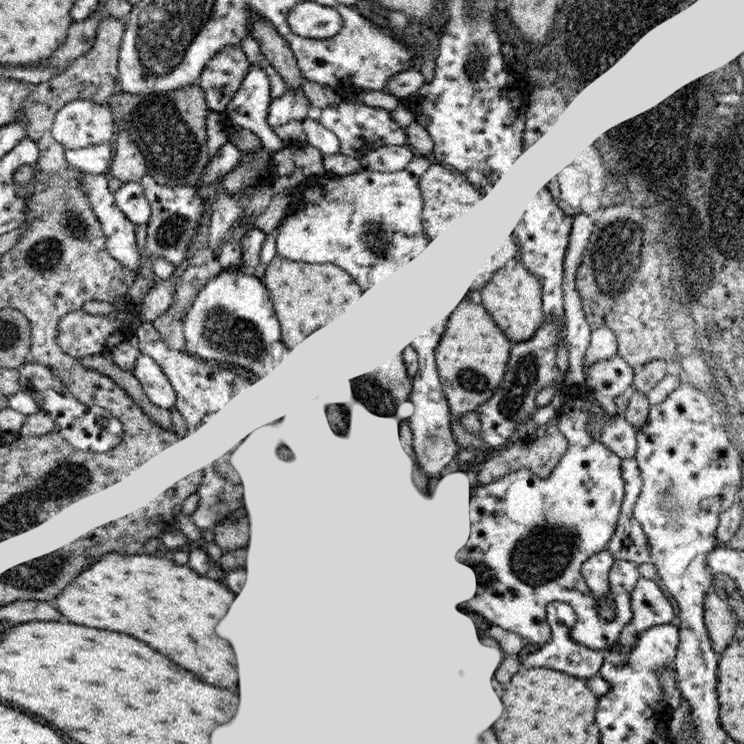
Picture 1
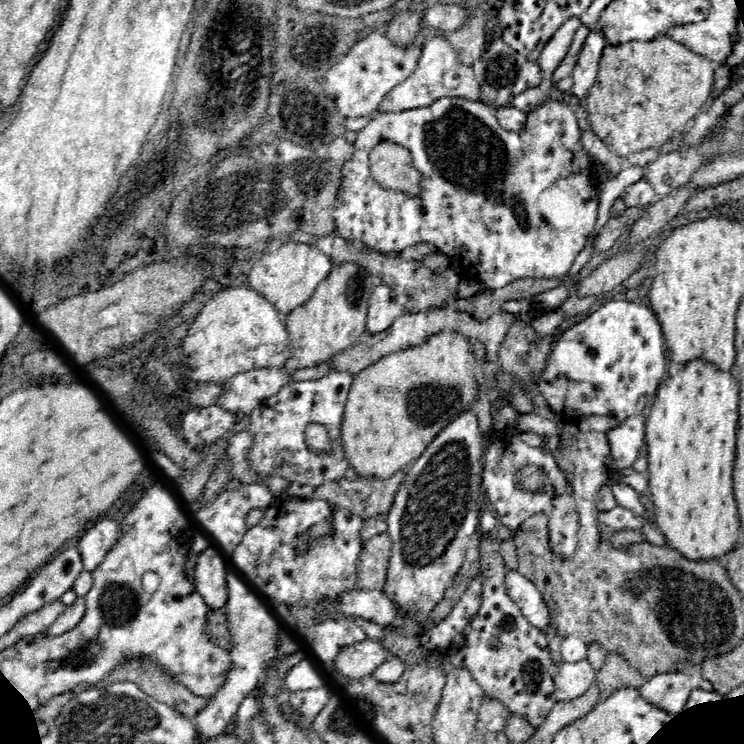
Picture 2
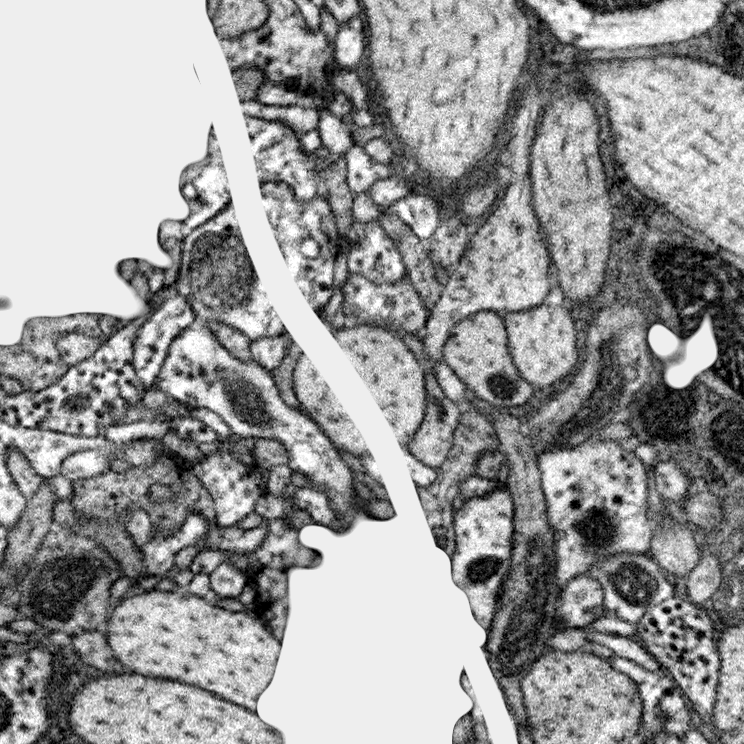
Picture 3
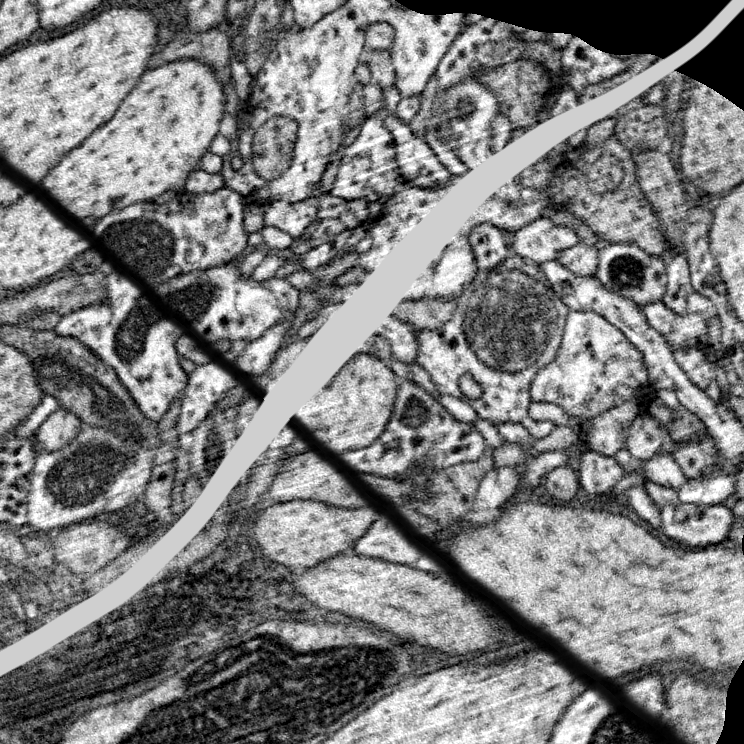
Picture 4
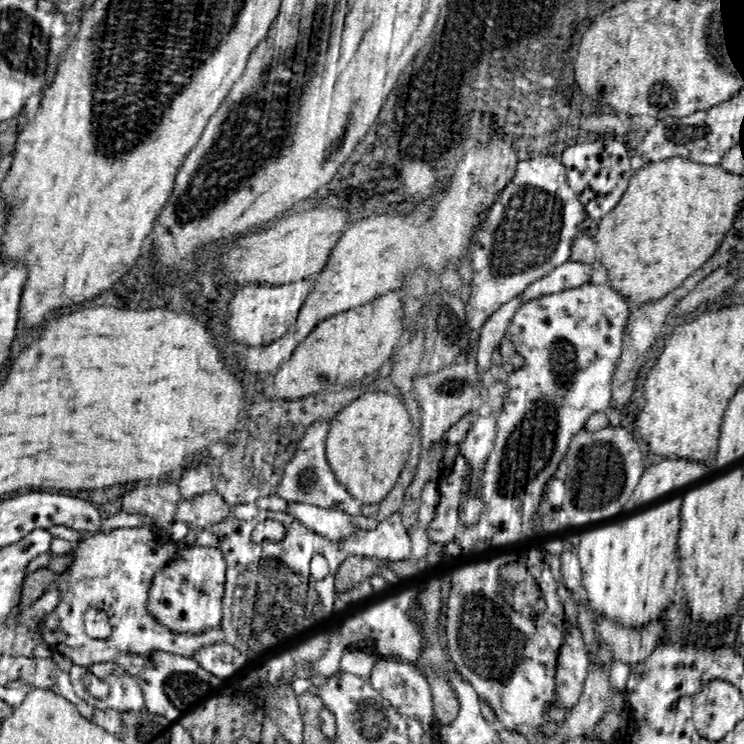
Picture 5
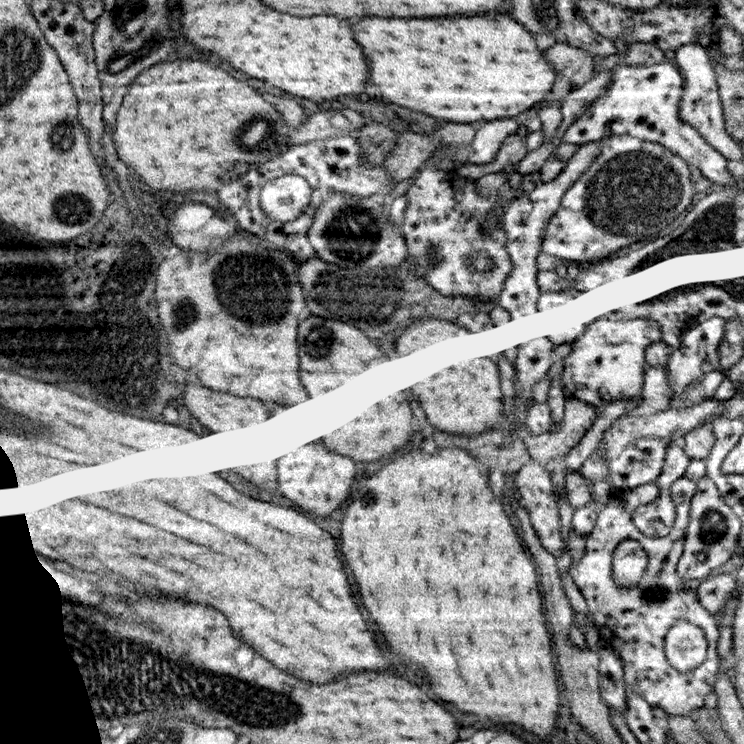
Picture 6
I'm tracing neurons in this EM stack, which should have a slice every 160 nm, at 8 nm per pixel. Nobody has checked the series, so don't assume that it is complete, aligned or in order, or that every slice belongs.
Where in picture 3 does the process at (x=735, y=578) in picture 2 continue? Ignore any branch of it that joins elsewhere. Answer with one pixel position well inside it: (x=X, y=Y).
(x=91, y=648)

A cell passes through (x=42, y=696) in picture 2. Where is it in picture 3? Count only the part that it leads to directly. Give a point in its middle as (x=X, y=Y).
(x=289, y=54)

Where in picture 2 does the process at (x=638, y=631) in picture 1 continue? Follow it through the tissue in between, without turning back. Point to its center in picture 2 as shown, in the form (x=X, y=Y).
(x=502, y=73)

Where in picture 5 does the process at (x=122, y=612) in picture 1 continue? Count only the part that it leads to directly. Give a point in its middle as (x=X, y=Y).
(x=629, y=553)

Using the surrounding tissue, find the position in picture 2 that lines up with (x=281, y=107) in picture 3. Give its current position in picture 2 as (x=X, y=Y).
(x=200, y=582)

